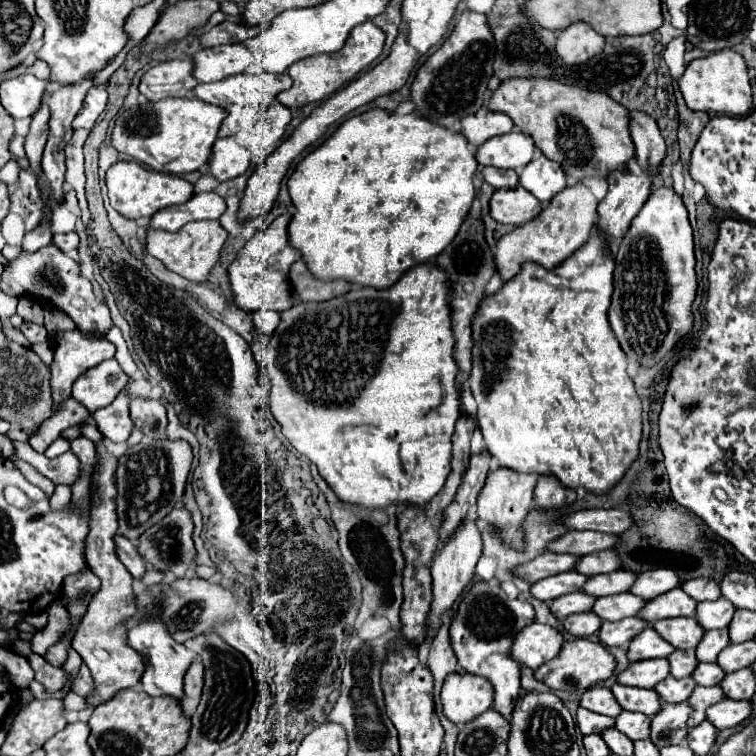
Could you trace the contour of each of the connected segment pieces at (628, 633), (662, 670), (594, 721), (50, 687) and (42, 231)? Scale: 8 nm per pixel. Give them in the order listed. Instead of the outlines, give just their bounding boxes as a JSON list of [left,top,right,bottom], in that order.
[[599,616,649,646],[618,658,669,689],[577,708,615,736],[27,653,69,692],[23,220,51,252]]

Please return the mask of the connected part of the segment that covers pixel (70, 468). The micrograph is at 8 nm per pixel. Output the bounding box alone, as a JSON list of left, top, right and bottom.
[13,442,81,484]

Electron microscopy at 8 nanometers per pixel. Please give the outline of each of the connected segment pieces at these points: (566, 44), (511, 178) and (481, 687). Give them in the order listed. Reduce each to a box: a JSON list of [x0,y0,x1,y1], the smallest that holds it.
[[555,22,603,64],[483,168,517,190],[441,672,493,724]]

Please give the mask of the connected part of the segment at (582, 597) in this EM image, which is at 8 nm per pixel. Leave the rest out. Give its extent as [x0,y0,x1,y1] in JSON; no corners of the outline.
[549,590,597,620]

